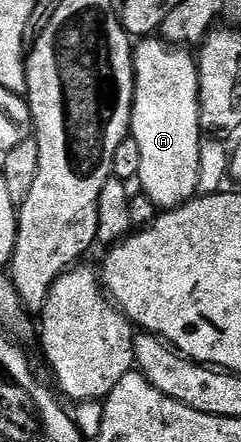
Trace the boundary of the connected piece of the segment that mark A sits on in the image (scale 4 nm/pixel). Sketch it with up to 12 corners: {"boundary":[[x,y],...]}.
{"boundary":[[162,38],[133,48],[137,184],[160,210],[196,199],[199,65]]}

